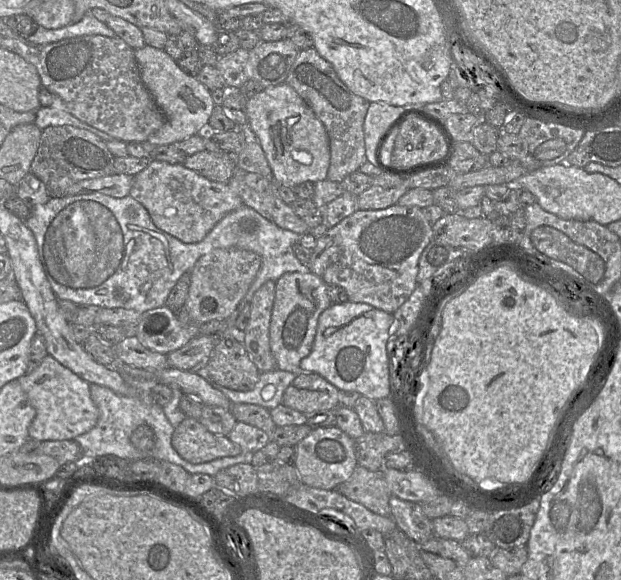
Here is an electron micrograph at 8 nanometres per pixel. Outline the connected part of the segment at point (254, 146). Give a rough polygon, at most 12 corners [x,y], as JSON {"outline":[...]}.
{"outline":[[248,122],[238,126],[244,148],[236,167],[274,182],[271,168]]}

